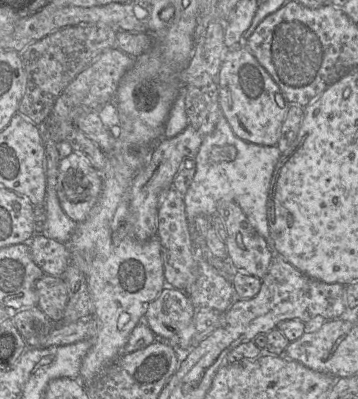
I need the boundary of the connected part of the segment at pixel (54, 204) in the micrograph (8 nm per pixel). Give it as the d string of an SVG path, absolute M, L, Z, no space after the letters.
M47 187L45 205L47 211L45 234L67 244L77 227L77 223L70 219L62 209L55 188Z

